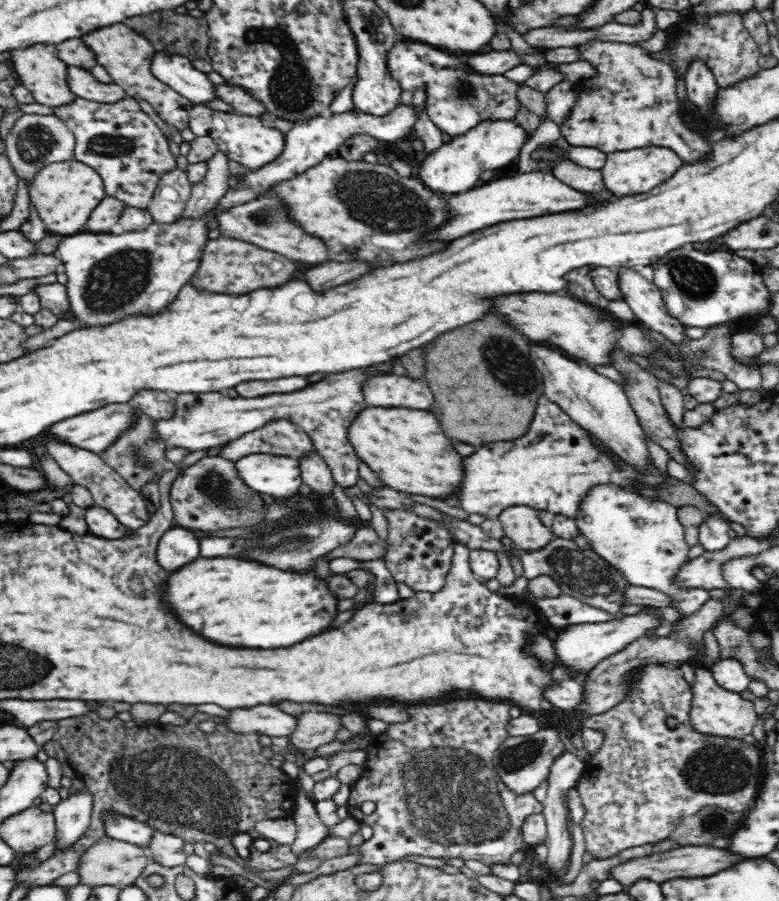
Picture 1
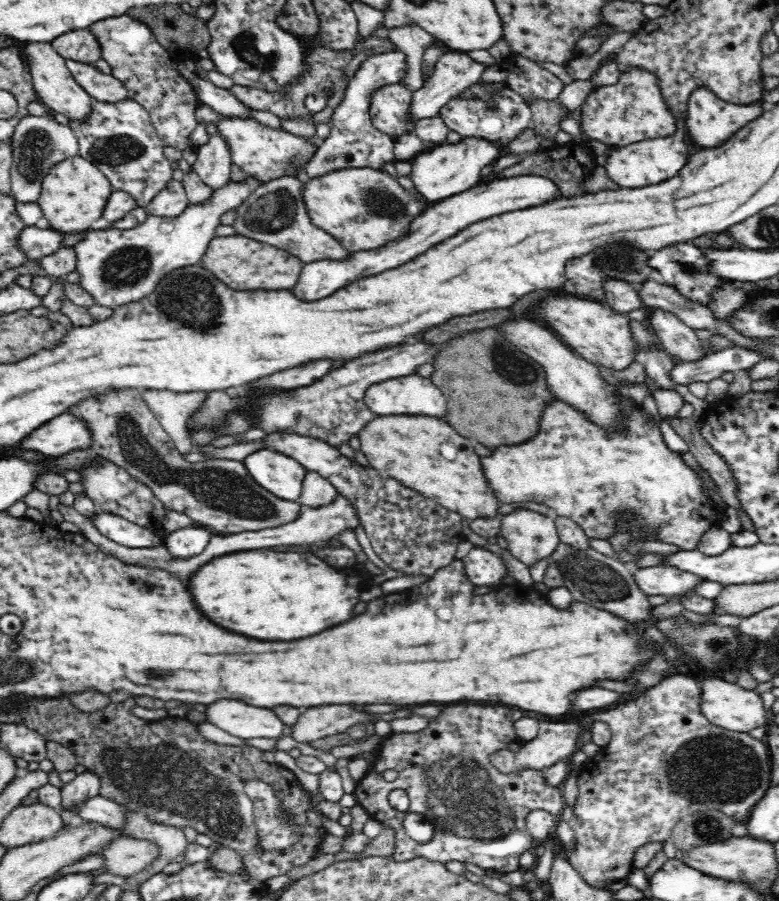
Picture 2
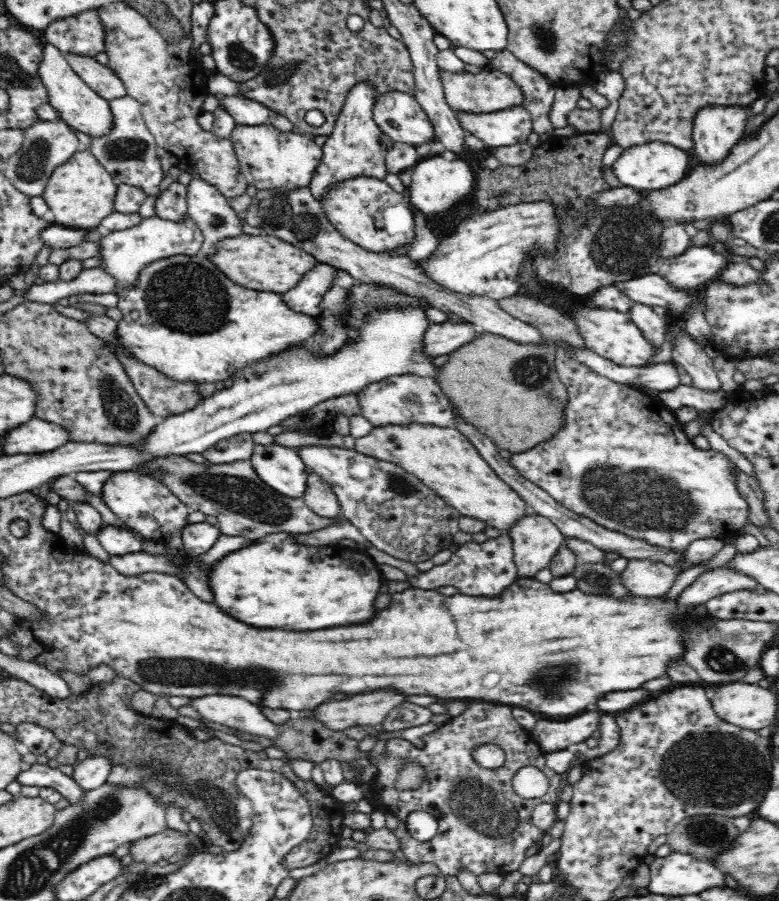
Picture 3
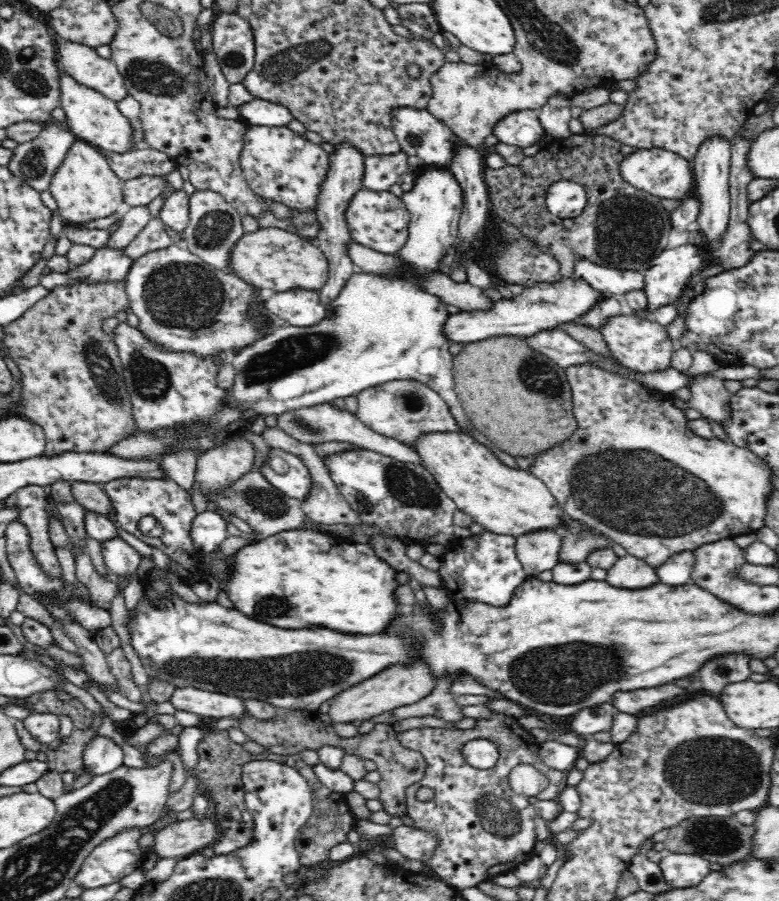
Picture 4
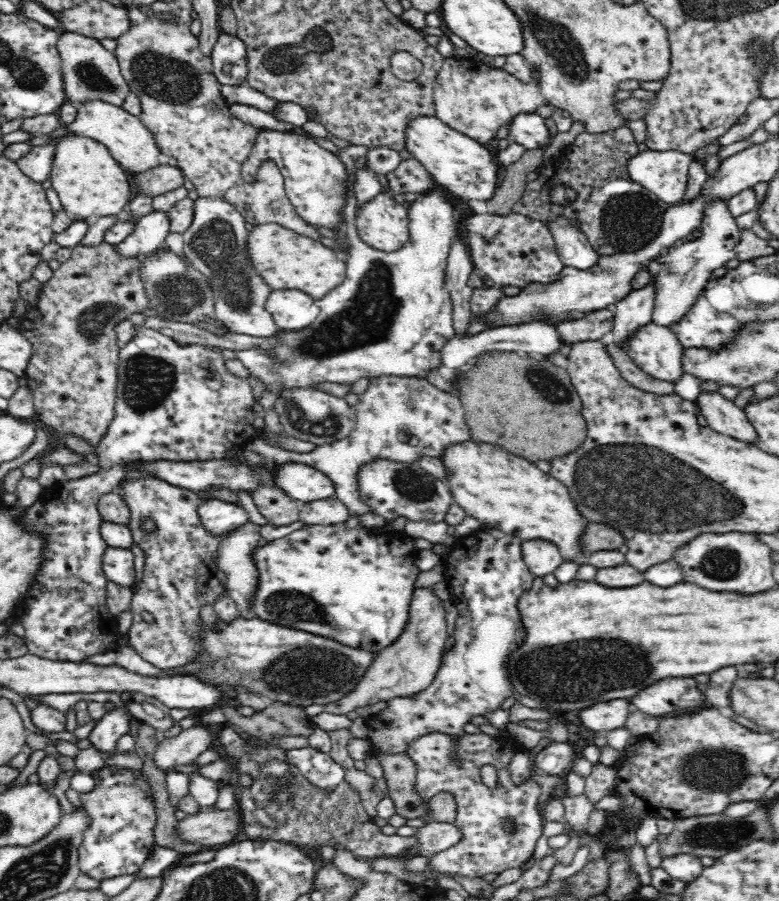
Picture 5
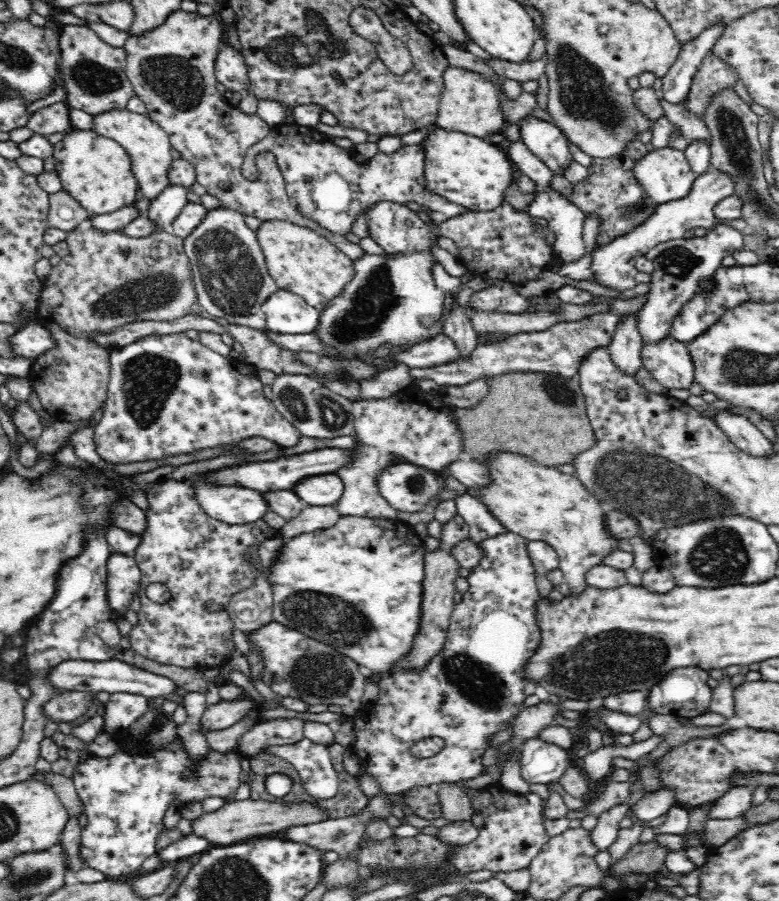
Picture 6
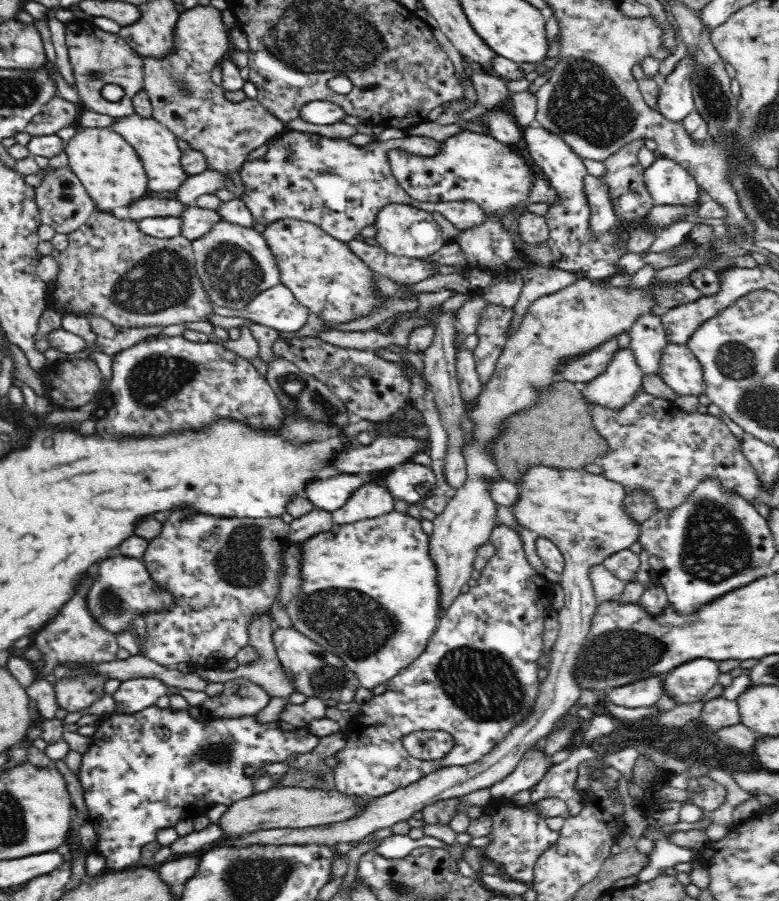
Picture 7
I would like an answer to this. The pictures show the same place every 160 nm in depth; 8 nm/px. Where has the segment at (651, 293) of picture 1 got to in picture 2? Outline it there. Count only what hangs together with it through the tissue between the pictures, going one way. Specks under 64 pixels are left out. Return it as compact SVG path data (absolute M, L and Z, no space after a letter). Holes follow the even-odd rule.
M647 308L646 325L655 332L670 355L682 361L700 361L705 355L694 329L668 310Z

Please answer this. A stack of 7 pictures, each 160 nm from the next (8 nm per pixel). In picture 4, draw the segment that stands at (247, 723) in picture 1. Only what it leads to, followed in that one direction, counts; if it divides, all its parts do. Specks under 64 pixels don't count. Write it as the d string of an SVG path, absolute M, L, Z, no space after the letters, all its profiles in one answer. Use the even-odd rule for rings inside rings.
M196 687L175 689L170 702L176 710L192 712L211 720L234 718L239 721L248 714L243 699L232 698L227 694L214 694Z

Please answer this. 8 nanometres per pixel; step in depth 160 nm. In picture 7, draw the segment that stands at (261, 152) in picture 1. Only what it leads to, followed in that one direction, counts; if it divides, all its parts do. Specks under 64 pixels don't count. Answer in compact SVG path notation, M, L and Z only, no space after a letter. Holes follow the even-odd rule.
M288 128L264 145L267 150L262 158L248 159L241 166L241 179L247 190L243 201L253 214L253 220L260 224L282 219L310 222L336 240L347 243L354 240L364 226L373 225L379 210L392 203L440 212L458 230L478 226L486 220L486 213L476 202L421 203L400 186L390 171L388 152L399 149L416 156L434 156L440 152L440 143L430 137L407 134L404 138L354 146L348 139L333 139Z

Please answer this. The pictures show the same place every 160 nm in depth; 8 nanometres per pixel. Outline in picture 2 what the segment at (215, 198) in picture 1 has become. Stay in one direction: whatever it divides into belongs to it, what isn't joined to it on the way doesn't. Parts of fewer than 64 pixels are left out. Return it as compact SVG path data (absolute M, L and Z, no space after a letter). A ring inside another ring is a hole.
M212 135L206 144L198 146L196 162L191 165L193 171L210 190L218 190L230 182L231 152L226 141L220 135Z

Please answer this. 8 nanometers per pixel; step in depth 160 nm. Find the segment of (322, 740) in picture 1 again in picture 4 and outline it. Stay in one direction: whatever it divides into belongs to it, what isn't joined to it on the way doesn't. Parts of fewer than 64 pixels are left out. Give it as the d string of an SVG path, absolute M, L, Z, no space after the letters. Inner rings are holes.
M414 664L408 668L402 666L392 666L374 678L356 684L350 690L340 692L334 700L329 700L329 717L332 723L352 723L354 720L371 720L372 717L384 714L398 708L399 706L408 706L424 696L428 696L434 688L434 678L428 670L426 664Z

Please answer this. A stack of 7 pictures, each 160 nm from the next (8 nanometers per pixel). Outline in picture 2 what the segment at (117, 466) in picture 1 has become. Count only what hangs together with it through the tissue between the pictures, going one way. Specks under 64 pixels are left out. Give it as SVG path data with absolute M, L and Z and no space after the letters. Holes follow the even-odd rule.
M124 389L104 393L94 398L86 399L75 407L67 410L88 423L92 431L90 452L93 456L108 460L124 469L136 481L148 487L166 509L176 510L186 514L194 522L194 526L210 526L224 535L235 535L246 531L276 528L296 520L301 504L298 501L287 501L274 496L263 489L242 461L227 459L208 459L202 462L190 463L182 459L181 452L174 446L170 435L163 430L152 411L142 399L141 389Z

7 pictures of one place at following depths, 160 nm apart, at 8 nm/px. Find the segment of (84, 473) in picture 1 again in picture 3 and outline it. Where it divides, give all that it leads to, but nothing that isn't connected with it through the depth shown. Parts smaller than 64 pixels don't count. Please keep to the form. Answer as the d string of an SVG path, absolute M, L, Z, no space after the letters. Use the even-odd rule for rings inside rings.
M122 470L110 474L110 478L104 482L100 498L129 528L133 528L144 538L160 542L170 538L174 530L183 529L190 512L176 495L170 493L164 483L138 470Z

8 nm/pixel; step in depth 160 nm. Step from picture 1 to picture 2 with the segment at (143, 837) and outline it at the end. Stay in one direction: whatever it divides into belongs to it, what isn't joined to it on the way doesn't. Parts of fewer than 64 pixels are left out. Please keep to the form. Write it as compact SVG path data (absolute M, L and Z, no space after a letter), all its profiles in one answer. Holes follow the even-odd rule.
M100 795L84 802L77 812L80 812L80 817L84 821L94 822L113 832L119 832L119 834L122 834L128 826L126 822L127 810L116 802L108 798L102 798Z

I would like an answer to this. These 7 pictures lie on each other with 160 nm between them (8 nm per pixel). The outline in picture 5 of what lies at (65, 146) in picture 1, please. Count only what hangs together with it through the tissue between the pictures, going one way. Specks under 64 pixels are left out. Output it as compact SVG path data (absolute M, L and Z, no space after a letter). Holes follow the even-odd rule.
M58 138L38 146L30 146L30 150L15 160L18 168L34 182L42 183L51 178L52 163L56 154Z

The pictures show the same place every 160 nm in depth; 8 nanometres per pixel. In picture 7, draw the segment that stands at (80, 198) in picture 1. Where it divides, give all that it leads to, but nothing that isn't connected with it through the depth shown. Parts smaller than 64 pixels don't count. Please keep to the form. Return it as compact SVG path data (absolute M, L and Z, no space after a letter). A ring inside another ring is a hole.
M110 127L78 128L66 141L63 151L68 159L68 169L80 179L98 211L110 213L114 208L130 206L149 194L148 177L138 153Z

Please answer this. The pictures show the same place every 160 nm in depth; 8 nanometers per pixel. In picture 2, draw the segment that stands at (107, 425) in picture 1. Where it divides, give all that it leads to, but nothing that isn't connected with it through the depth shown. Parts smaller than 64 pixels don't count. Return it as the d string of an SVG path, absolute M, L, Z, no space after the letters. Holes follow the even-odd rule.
M66 412L34 430L22 440L21 448L61 457L73 450L88 451L92 444L91 434L86 421Z

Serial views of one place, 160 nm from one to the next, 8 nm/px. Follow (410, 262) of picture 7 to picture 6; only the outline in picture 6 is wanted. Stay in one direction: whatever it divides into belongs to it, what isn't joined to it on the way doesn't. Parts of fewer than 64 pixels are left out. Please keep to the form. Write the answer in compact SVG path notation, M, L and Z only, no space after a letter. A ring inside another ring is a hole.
M178 8L172 10L168 18L152 30L138 36L128 33L123 46L126 53L124 73L136 96L146 105L148 117L166 131L170 145L180 152L180 158L194 167L196 183L204 186L206 193L244 216L308 227L336 245L348 258L360 258L364 250L359 245L350 243L344 235L334 234L322 228L315 220L306 218L291 202L286 180L272 152L260 152L254 158L258 171L255 180L243 177L241 166L247 150L266 138L272 126L257 114L242 113L218 91L214 62L223 42L223 22L218 13L212 17L200 17L197 12Z

